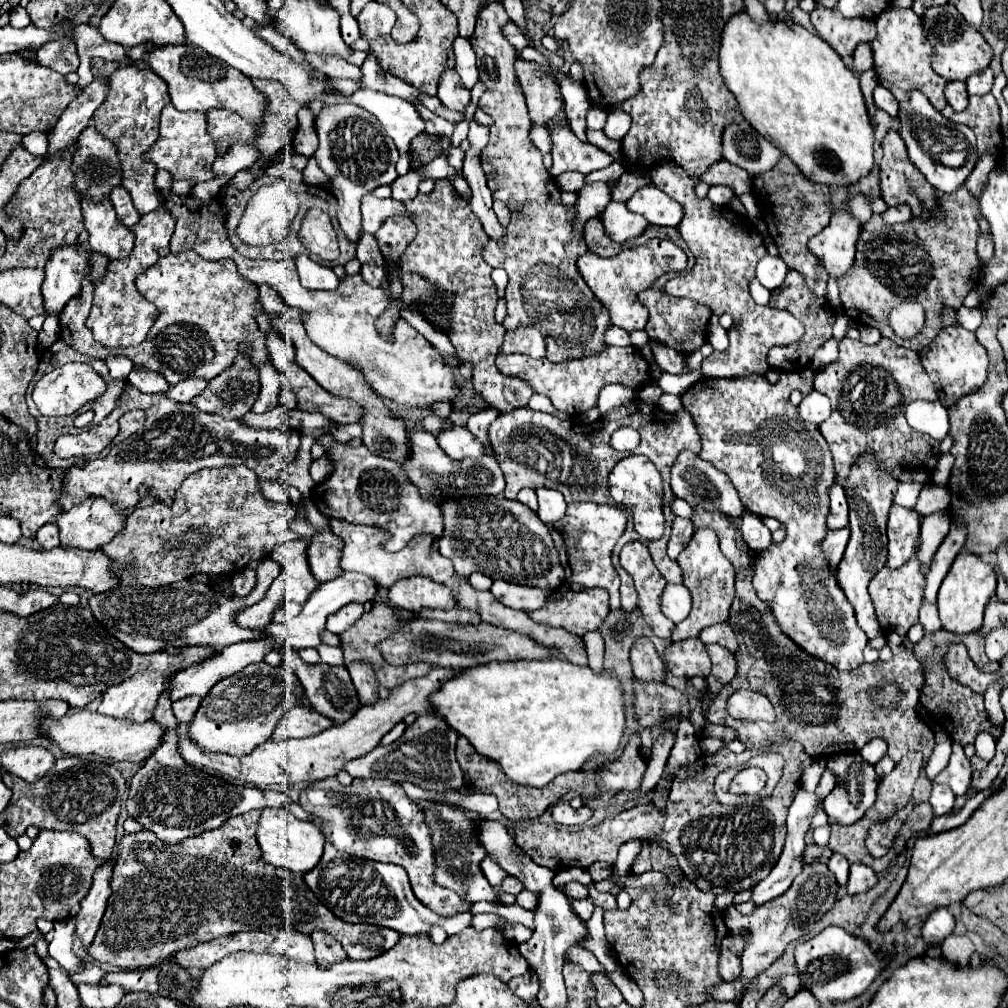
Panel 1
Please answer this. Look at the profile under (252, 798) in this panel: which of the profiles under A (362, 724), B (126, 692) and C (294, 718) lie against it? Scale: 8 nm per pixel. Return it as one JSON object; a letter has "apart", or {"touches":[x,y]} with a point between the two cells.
{"A":{"touches":[179,751]},"B":{"touches":[158,696]},"C":"apart"}

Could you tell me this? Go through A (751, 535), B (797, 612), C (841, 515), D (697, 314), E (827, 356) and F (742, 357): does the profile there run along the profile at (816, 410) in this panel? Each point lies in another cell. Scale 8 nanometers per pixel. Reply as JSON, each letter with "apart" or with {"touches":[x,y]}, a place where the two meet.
{"A":"apart","B":{"touches":[804,420]},"C":"apart","D":"apart","E":"apart","F":"apart"}

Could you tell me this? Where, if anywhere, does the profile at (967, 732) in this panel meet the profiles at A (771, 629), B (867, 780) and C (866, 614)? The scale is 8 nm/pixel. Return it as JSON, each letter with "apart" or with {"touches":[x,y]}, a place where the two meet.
{"A":{"touches":[920,692]},"B":"apart","C":"apart"}

